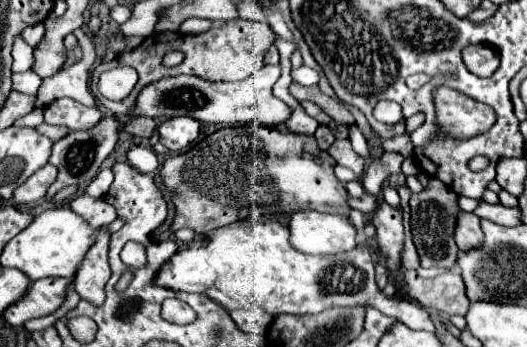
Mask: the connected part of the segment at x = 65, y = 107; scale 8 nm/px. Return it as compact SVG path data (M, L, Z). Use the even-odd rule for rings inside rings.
M71 97L55 99L45 109L45 123L49 125L65 125L71 131L77 129L93 129L93 125L99 125L101 113L99 109L89 109L81 103L77 103Z

